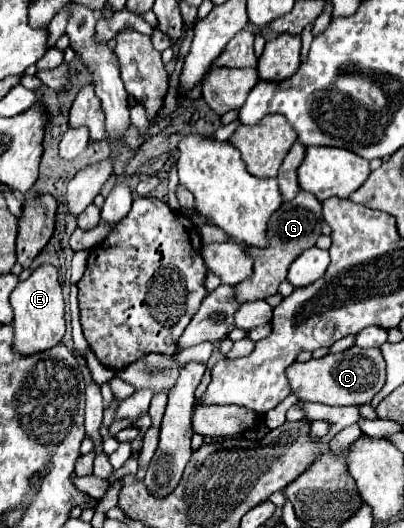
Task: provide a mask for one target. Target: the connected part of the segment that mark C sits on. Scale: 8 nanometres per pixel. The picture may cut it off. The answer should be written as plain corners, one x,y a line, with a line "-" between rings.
350,347
342,353
336,355
326,355
322,359
310,359
306,363
294,363
288,369
288,377
290,377
290,387
292,393
298,395
300,401
310,401
310,403
324,403
324,405
364,405
370,403
374,399
374,395
384,387
386,381
386,363
382,357
380,349
358,349
358,347

